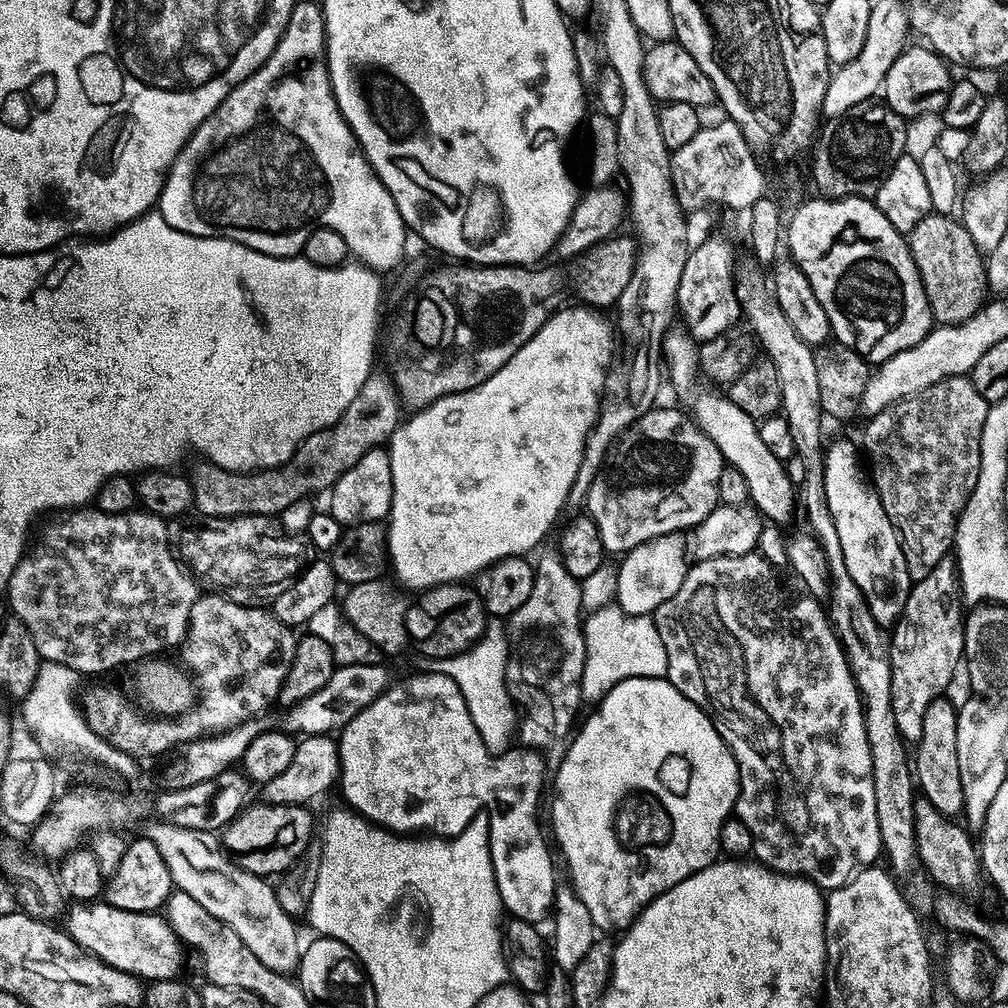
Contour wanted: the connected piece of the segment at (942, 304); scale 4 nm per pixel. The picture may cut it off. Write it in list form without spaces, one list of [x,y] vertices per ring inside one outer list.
[[[931,212],[909,233],[908,241],[933,319],[939,325],[960,324],[984,306],[989,289],[985,274],[986,262],[961,221]]]

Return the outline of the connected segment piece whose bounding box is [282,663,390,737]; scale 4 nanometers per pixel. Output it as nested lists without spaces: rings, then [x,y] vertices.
[[[383,663],[339,665],[330,682],[322,686],[322,690],[310,694],[310,698],[291,705],[285,711],[288,713],[284,716],[283,731],[289,734],[300,732],[301,737],[339,733],[359,712],[366,710],[366,706],[370,706],[374,698],[378,698],[385,688],[389,687],[390,679],[388,680],[388,672],[384,667]]]

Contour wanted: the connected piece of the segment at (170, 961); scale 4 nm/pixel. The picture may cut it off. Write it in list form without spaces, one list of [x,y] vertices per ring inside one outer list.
[[[76,902],[67,909],[67,916],[66,931],[72,941],[102,962],[144,982],[175,980],[181,975],[186,948],[163,915],[118,910],[106,902]]]

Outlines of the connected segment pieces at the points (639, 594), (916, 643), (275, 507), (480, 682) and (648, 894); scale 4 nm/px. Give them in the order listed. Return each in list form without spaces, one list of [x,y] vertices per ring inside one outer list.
[[[679,532],[646,540],[623,553],[621,560],[624,561],[616,568],[614,600],[623,612],[635,616],[651,616],[666,598],[672,598],[690,567],[684,550],[684,536]]]
[[[955,559],[940,560],[926,578],[913,583],[900,619],[891,629],[892,709],[896,729],[905,741],[915,742],[922,734],[926,706],[941,695],[961,667],[964,655],[964,618],[960,612],[962,593]]]
[[[369,375],[339,422],[304,439],[294,456],[280,468],[231,472],[207,458],[201,459],[201,464],[194,465],[188,472],[195,511],[203,516],[278,516],[286,506],[309,499],[310,492],[327,491],[335,485],[359,458],[369,450],[385,445],[399,427],[399,397],[385,375],[376,375]]]
[[[492,622],[485,627],[483,636],[466,651],[445,660],[428,660],[426,664],[427,671],[445,672],[450,678],[454,678],[482,742],[493,754],[508,751],[513,743],[512,731],[516,728],[516,712],[518,716],[517,705],[504,678],[509,655],[510,645],[505,625]]]
[[[626,678],[616,684],[588,716],[588,721],[580,728],[580,733],[572,740],[560,769],[556,772],[556,793],[552,796],[552,832],[560,843],[560,852],[568,863],[568,876],[572,879],[571,891],[590,910],[590,918],[597,929],[627,926],[640,915],[642,909],[671,885],[682,882],[686,876],[698,868],[715,861],[718,856],[718,837],[724,825],[726,814],[734,808],[734,797],[740,792],[740,767],[734,763],[732,752],[716,732],[710,717],[694,702],[686,700],[667,679]]]

